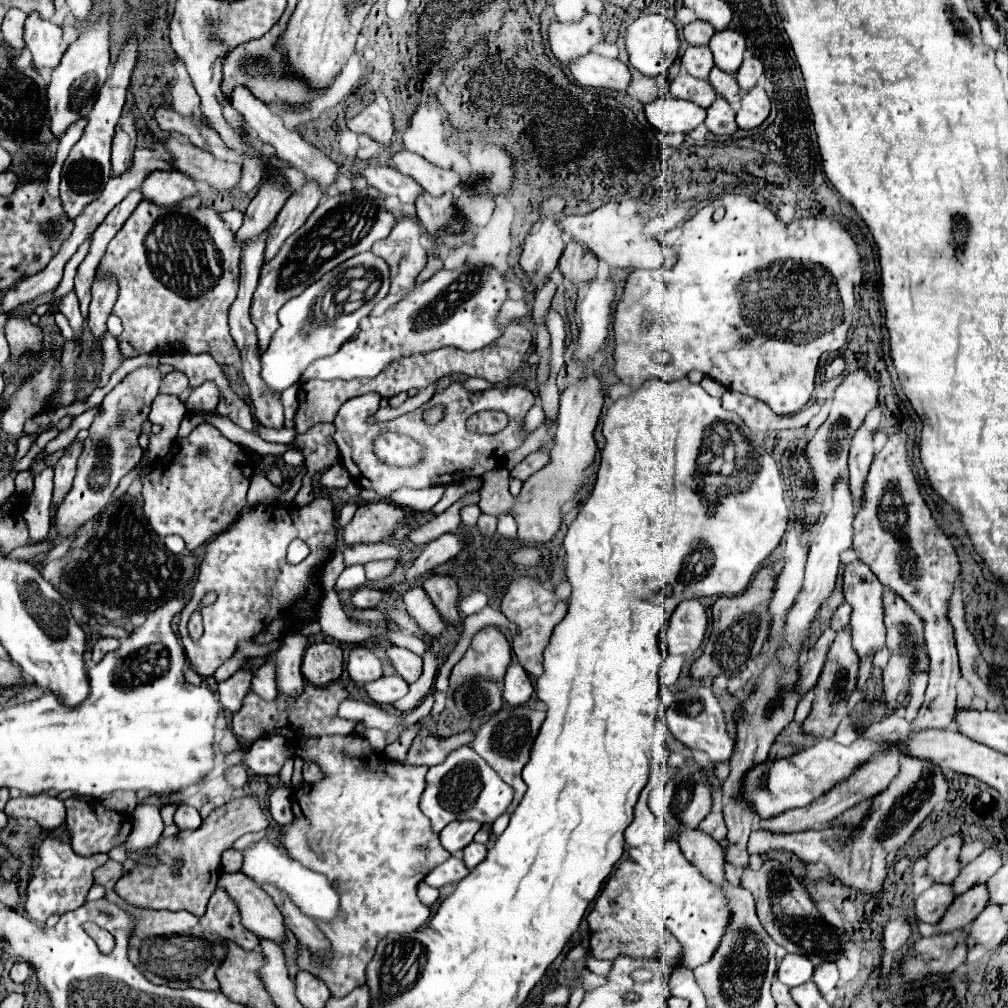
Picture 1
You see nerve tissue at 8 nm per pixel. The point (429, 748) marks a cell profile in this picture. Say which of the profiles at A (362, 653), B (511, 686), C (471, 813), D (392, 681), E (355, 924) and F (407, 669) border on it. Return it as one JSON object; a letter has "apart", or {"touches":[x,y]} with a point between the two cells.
{"A":"apart","B":"apart","C":{"touches":[447,755]},"D":"apart","E":{"touches":[414,765]},"F":"apart"}

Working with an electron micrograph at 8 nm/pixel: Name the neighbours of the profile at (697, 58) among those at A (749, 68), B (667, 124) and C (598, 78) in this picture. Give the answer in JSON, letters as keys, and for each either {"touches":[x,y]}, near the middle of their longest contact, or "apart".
{"A":"apart","B":"apart","C":"apart"}

